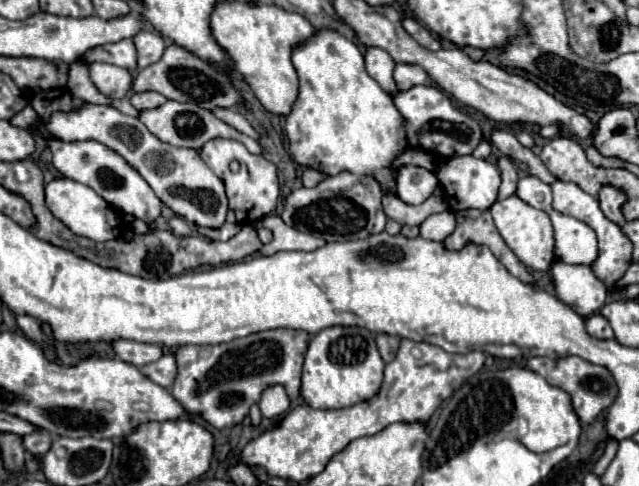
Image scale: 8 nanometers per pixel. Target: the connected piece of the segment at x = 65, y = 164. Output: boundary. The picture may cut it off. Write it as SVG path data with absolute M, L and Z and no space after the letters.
M52 138L48 146L54 156L52 162L62 176L90 186L110 206L146 224L152 224L162 214L162 202L154 194L154 190L150 190L148 182L120 154L114 154L114 150L102 146L100 142L62 142L58 138Z

